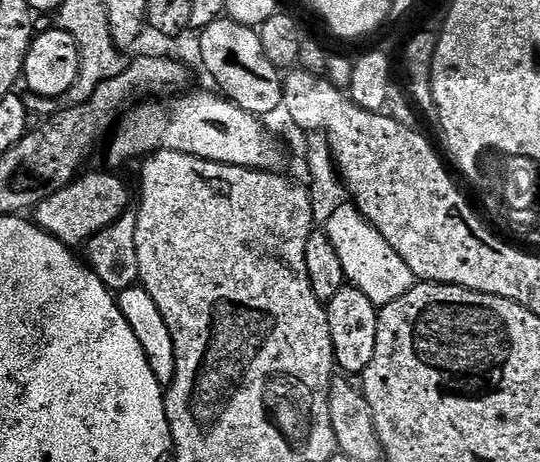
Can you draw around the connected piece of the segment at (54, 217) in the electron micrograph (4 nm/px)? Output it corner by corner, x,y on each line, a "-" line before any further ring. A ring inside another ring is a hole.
87,173
75,178
61,191
49,195
35,206
33,220
40,229
53,235
68,247
86,246
87,240
109,227
116,219
128,212
133,197
127,194
127,185
111,173

